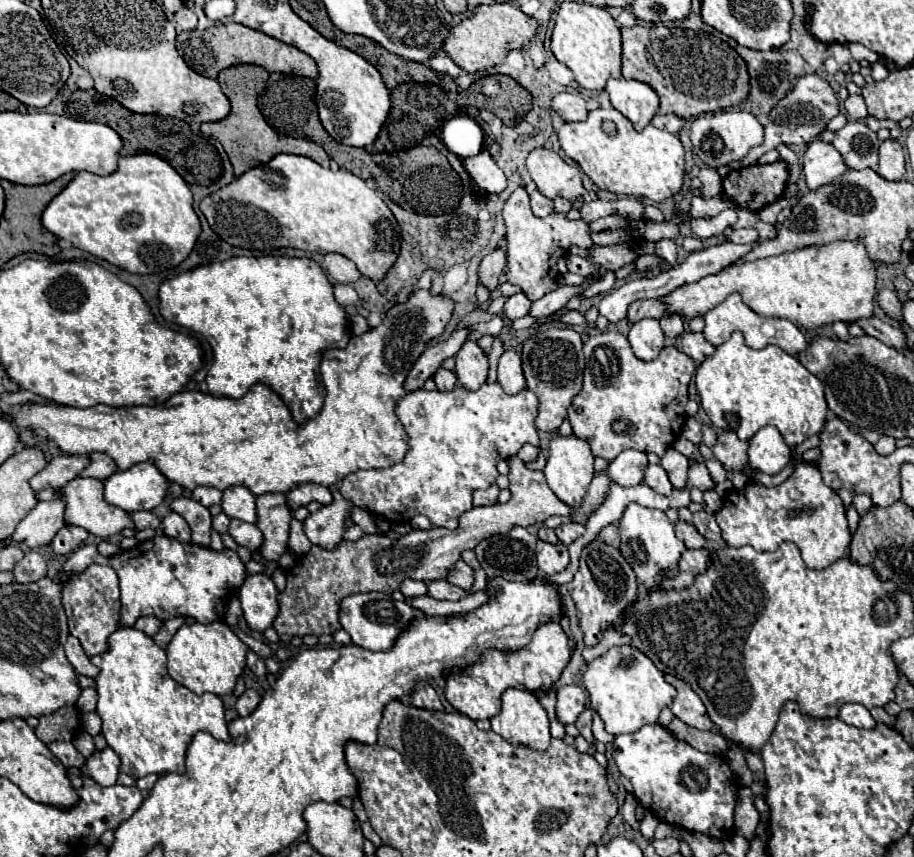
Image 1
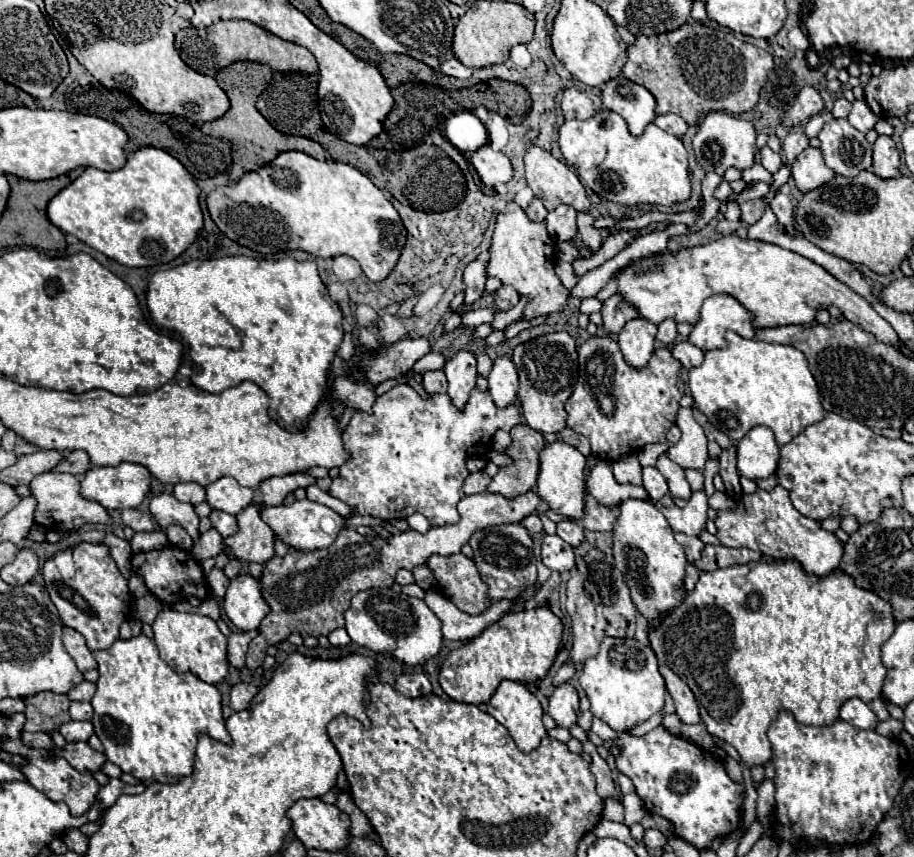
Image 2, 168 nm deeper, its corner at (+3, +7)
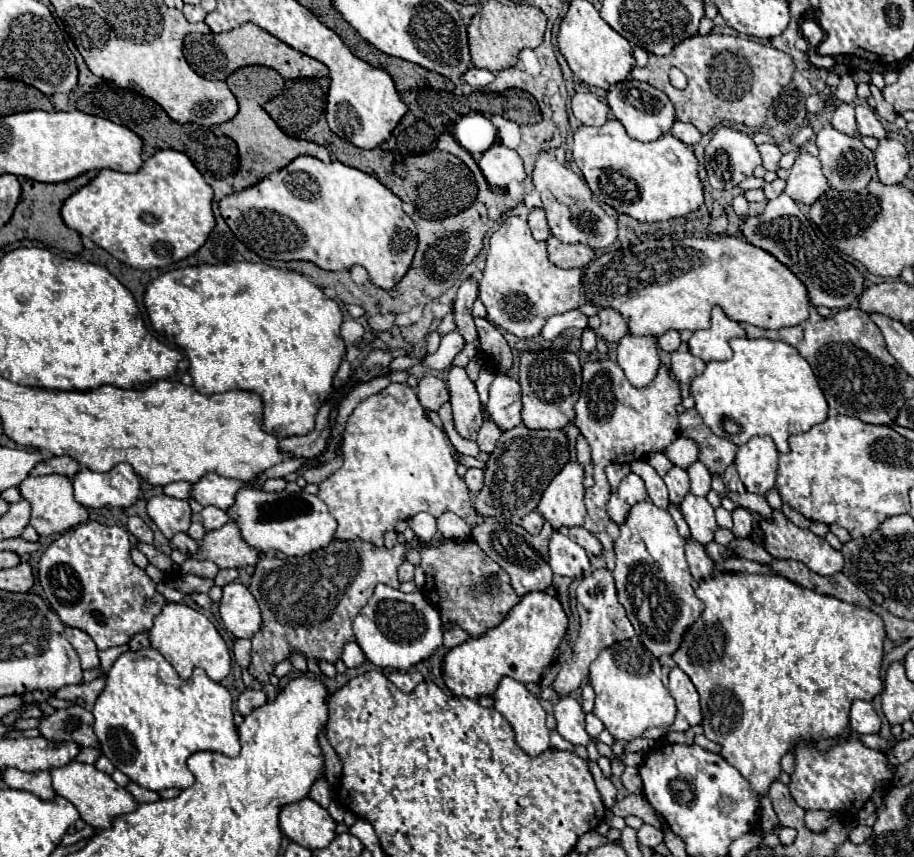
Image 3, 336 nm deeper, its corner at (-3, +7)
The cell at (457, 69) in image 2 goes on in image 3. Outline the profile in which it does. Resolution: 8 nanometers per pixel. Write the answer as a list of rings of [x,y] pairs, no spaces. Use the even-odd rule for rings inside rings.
[[[473,67],[473,69],[465,71],[463,79],[465,79],[471,87],[475,87],[475,89],[485,89],[495,77],[493,77],[493,73],[487,71],[487,69],[475,69],[475,67]]]

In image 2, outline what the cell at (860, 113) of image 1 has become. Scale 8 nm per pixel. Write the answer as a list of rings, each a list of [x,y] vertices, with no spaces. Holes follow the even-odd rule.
[[[839,97],[839,99],[835,99],[835,105],[833,105],[833,109],[831,109],[831,113],[833,113],[833,117],[847,117],[849,115],[849,111],[851,111],[851,103],[845,99],[845,97]]]

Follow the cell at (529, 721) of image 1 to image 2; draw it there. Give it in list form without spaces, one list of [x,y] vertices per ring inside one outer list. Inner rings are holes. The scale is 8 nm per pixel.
[[[501,681],[495,695],[487,703],[487,713],[493,715],[501,725],[507,727],[507,731],[511,733],[511,737],[517,743],[517,749],[523,751],[523,753],[529,753],[535,747],[539,747],[541,739],[547,735],[547,731],[543,727],[543,721],[541,721],[541,717],[543,717],[541,703],[537,701],[537,697],[523,683]]]

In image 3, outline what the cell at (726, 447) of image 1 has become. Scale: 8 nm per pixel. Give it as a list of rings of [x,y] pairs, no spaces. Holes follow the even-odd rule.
[[[733,463],[733,465],[729,465],[729,467],[725,469],[725,473],[723,473],[723,481],[725,481],[727,489],[737,491],[737,493],[745,493],[745,485],[741,483],[741,479],[739,479],[739,475],[737,475],[735,463]]]

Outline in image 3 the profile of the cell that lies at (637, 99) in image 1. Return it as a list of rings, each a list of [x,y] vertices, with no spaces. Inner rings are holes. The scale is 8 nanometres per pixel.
[[[627,79],[623,83],[613,85],[609,89],[609,93],[607,93],[607,105],[613,109],[615,119],[619,119],[623,123],[623,127],[627,129],[627,135],[631,139],[637,139],[637,141],[655,141],[661,135],[669,133],[669,129],[671,129],[671,125],[675,121],[675,109],[673,109],[673,103],[669,101],[669,97],[663,91],[659,91],[659,89],[655,89],[655,101],[651,101],[651,105],[649,105],[649,101],[643,95],[645,85],[647,83],[639,83],[635,79]]]

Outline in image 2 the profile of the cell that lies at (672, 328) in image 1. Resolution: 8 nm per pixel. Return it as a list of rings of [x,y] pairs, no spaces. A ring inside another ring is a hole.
[[[667,319],[667,321],[663,321],[663,323],[659,323],[657,325],[657,339],[661,341],[661,343],[667,343],[667,345],[671,345],[671,343],[675,343],[677,341],[677,325],[675,325],[675,321],[671,321],[671,319]]]

